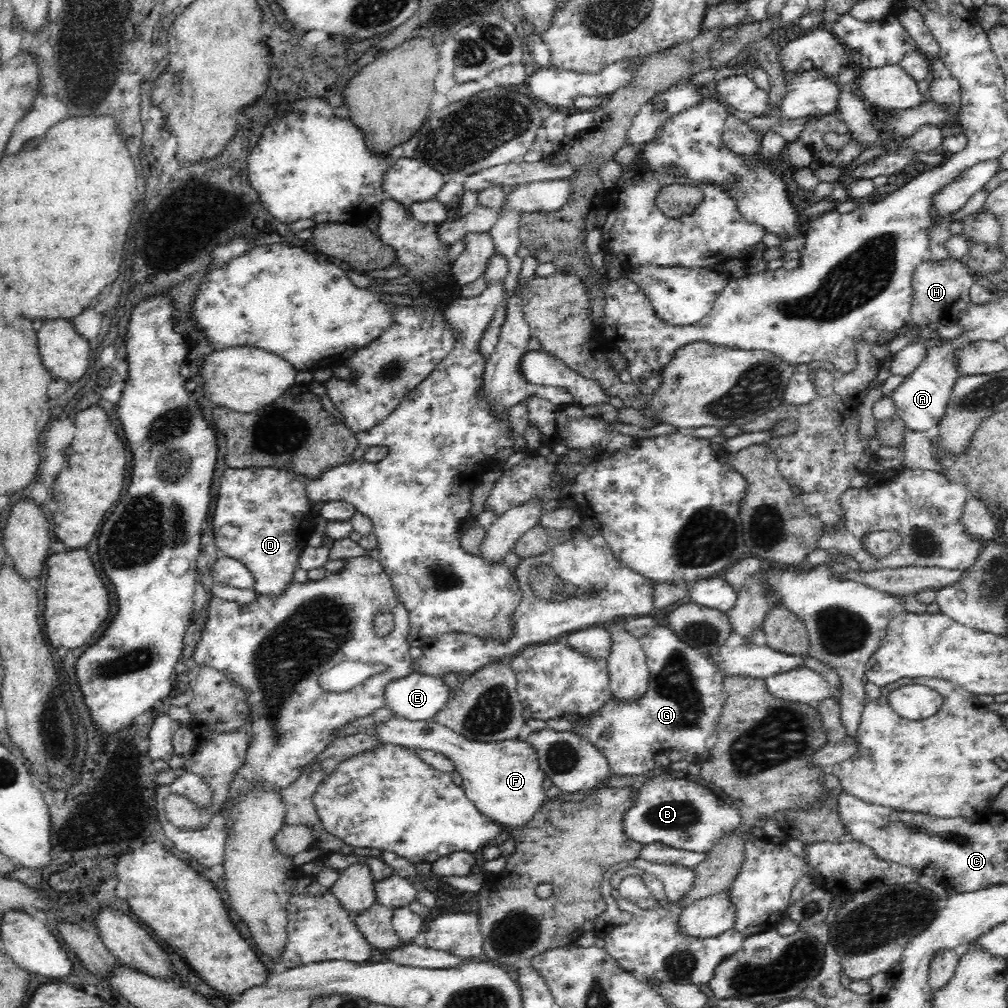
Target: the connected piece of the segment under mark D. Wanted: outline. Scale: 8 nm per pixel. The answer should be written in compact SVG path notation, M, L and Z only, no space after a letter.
M227 467L223 474L212 521L216 546L224 556L239 560L248 567L258 594L278 598L292 586L294 572L299 567L300 553L308 546L308 540L315 532L316 515L306 491L309 479L302 473L274 467Z

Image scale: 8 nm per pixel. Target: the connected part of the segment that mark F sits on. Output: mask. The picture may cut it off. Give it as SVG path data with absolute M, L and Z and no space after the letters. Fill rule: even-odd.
M392 718L368 733L378 733L385 744L396 744L412 750L424 748L444 754L452 760L455 771L463 777L461 785L467 798L480 812L498 821L508 831L530 820L546 802L545 785L548 779L540 767L539 752L523 739L502 740L496 744L470 741L452 733L434 718L418 722Z

